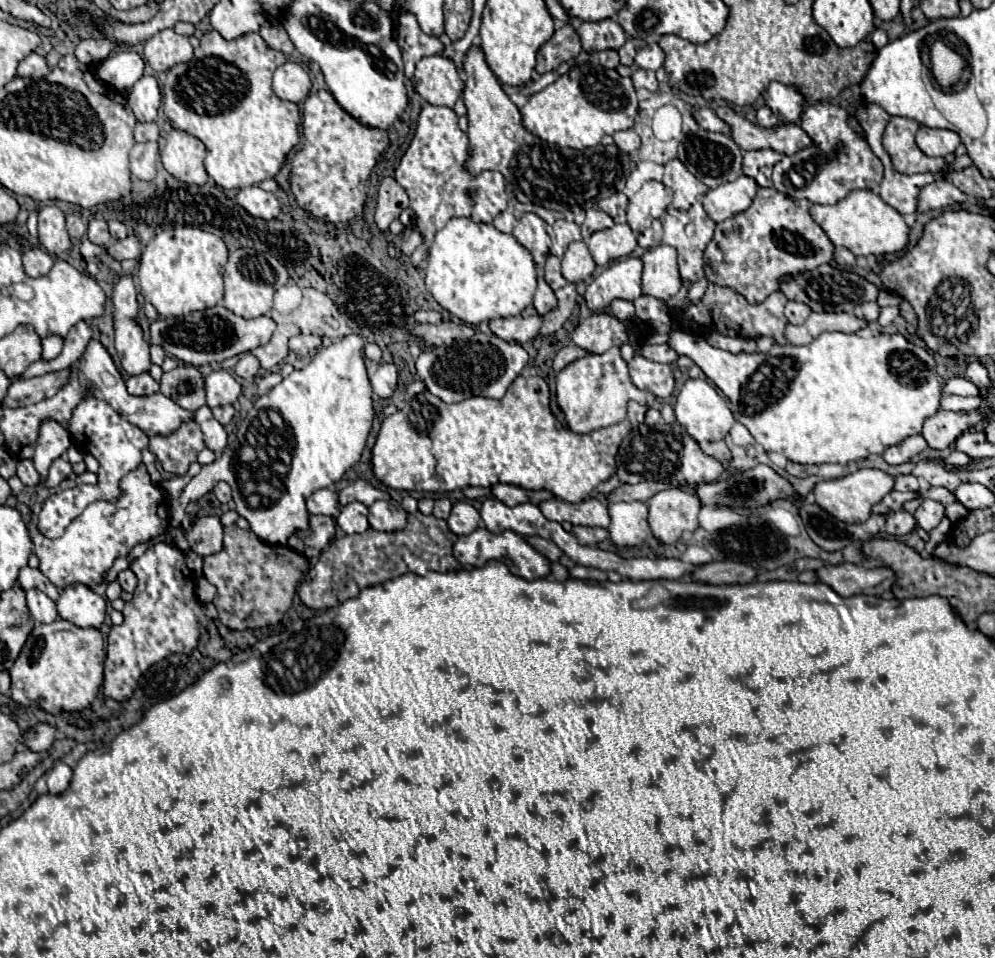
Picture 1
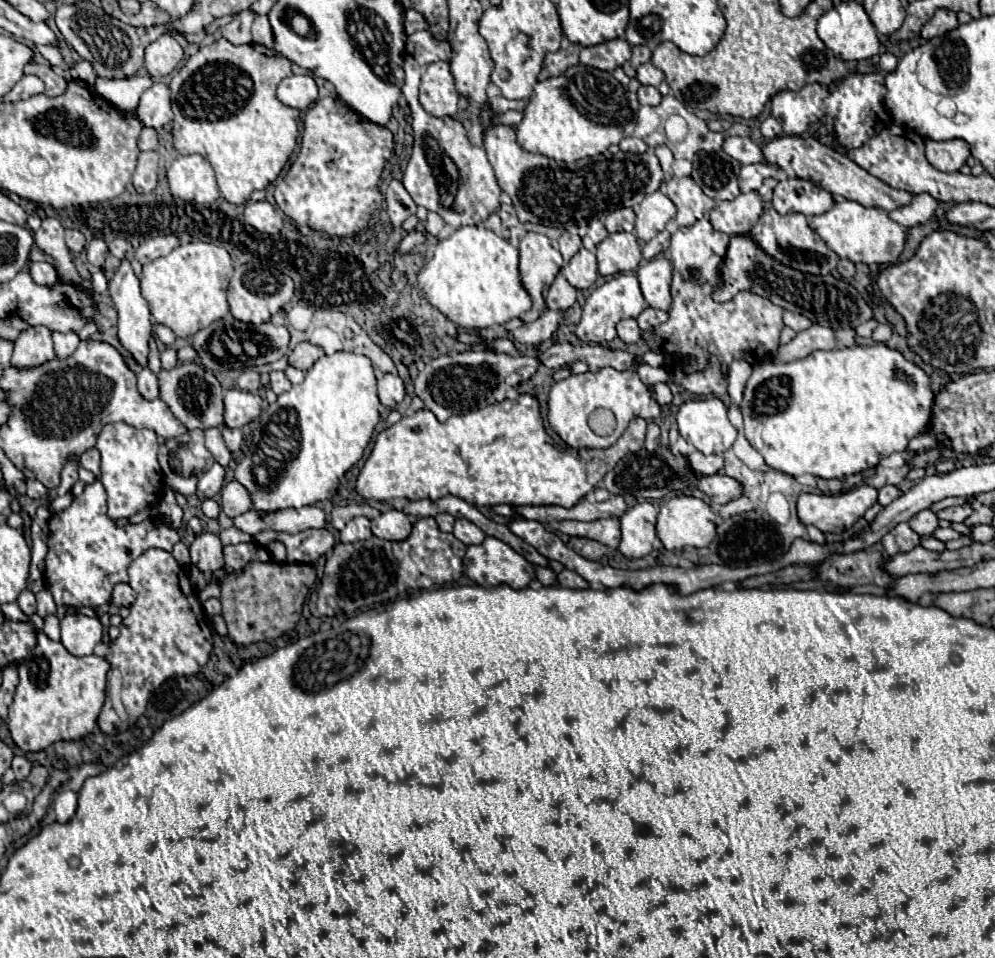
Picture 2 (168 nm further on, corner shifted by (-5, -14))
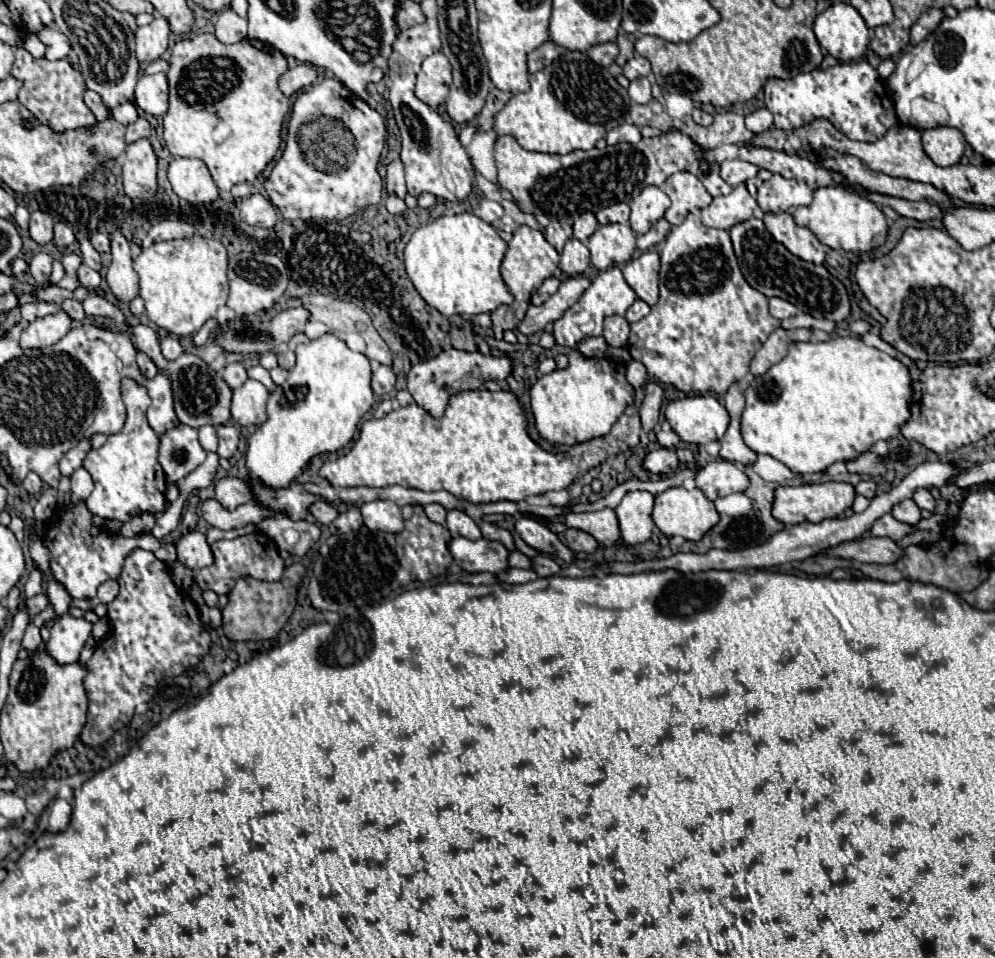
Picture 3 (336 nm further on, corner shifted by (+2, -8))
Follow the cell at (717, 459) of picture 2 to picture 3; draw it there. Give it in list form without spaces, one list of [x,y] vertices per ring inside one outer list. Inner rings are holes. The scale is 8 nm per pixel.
[[[657,449],[657,451],[649,451],[645,455],[645,459],[641,461],[641,467],[647,469],[649,473],[669,473],[675,471],[677,467],[681,467],[681,461],[677,459],[675,451],[671,449]]]

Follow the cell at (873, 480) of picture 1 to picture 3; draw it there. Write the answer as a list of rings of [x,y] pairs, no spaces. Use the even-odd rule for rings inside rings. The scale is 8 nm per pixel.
[[[817,483],[817,485],[797,485],[797,487],[777,487],[775,489],[775,501],[771,515],[785,523],[785,525],[799,525],[799,523],[821,523],[823,519],[833,519],[841,515],[845,509],[851,507],[855,499],[853,485],[849,483]]]

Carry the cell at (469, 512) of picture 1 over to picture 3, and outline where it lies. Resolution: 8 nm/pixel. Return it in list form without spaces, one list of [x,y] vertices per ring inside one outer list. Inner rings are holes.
[[[451,509],[451,511],[447,513],[447,529],[451,531],[453,537],[463,535],[463,537],[467,537],[467,539],[481,539],[479,525],[477,525],[469,515],[465,515],[465,513],[459,511],[459,509]]]

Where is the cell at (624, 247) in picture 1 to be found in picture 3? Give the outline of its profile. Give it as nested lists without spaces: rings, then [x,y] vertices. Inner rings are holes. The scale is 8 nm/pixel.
[[[601,225],[587,243],[591,251],[591,263],[597,269],[607,269],[611,265],[623,265],[631,261],[635,251],[635,237],[637,235],[629,225]]]

